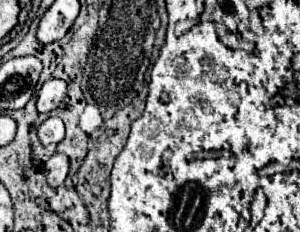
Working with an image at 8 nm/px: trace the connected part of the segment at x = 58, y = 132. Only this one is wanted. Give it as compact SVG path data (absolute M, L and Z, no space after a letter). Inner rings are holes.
M57 116L47 118L39 126L39 140L41 140L43 146L47 146L47 144L59 144L63 138L65 138L65 126L63 126L61 118L57 118Z

